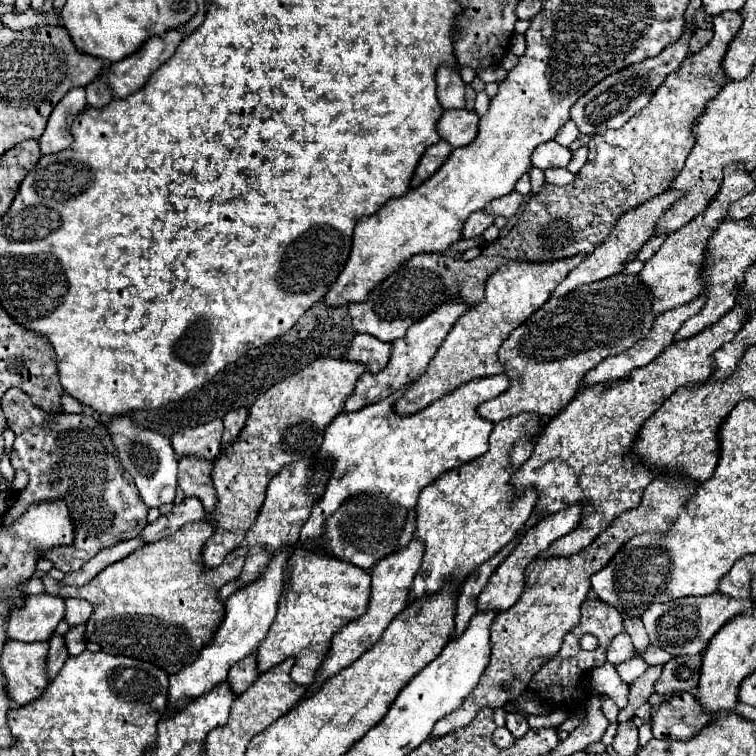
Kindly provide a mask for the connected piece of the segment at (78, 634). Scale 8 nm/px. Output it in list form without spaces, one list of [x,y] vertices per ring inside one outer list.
[[[74,626],[66,632],[66,648],[70,656],[78,656],[86,650],[86,638],[84,638],[84,626]]]

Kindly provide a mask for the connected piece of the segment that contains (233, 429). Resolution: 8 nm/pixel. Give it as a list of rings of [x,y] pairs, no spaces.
[[[238,408],[234,412],[228,412],[228,416],[224,416],[224,436],[222,436],[222,450],[228,448],[236,436],[240,434],[240,430],[244,428],[244,422],[248,418],[248,410]]]

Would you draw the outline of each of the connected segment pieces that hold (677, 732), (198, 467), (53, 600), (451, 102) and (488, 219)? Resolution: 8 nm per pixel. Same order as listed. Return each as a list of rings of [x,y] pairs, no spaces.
[[[676,692],[668,696],[650,718],[654,738],[666,740],[688,740],[712,720],[714,716],[706,714],[690,692]]]
[[[184,456],[178,464],[178,486],[184,490],[186,496],[200,498],[206,512],[214,512],[218,504],[212,484],[212,468],[214,460],[198,456]]]
[[[38,594],[24,598],[24,608],[16,608],[8,620],[8,638],[20,642],[50,640],[64,618],[64,598]]]
[[[442,66],[438,70],[436,82],[438,82],[436,96],[442,110],[454,110],[454,108],[462,110],[464,108],[464,82],[458,74],[458,68]]]
[[[474,212],[466,220],[462,234],[464,234],[464,238],[474,238],[474,236],[480,236],[492,224],[494,224],[494,216],[486,214],[486,212]]]

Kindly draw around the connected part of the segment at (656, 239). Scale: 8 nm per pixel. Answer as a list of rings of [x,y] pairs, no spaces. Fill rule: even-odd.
[[[663,233],[661,235],[654,236],[651,238],[640,250],[636,259],[638,260],[648,260],[652,257],[652,255],[661,247],[664,243],[668,234]]]

